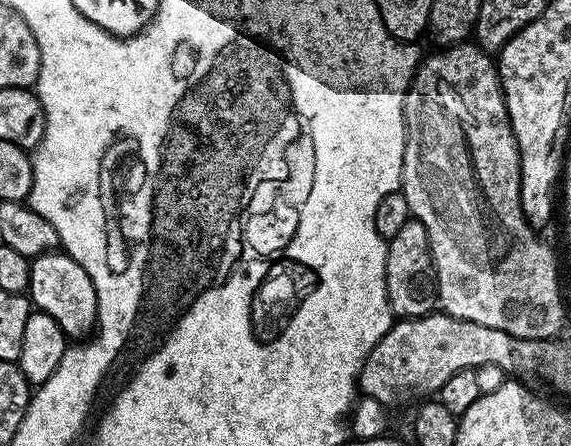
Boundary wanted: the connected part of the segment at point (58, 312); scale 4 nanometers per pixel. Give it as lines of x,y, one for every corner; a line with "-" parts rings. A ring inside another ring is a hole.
65,251
45,252
31,259
28,295
37,311
56,318
56,326
60,326
71,341
81,341
95,331
98,322
96,286
92,286
92,278
84,266
67,256

